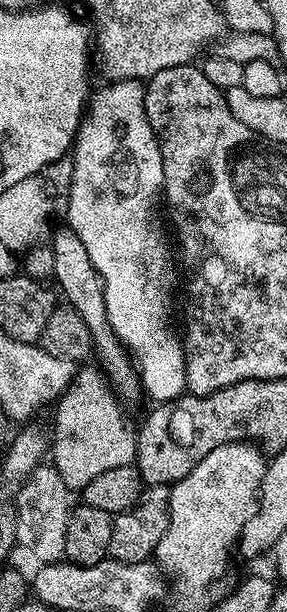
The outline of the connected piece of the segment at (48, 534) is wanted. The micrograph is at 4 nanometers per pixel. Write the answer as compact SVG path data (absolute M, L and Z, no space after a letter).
M40 465L31 472L19 494L19 512L17 513L17 544L32 551L40 564L58 563L65 556L65 529L73 510L72 492L61 481L54 465Z

